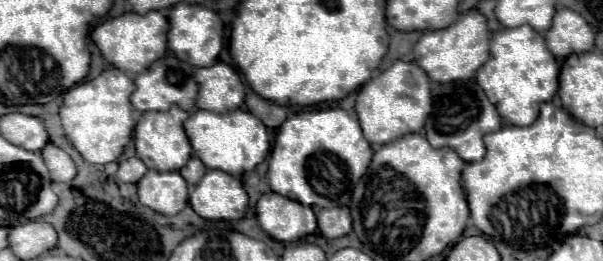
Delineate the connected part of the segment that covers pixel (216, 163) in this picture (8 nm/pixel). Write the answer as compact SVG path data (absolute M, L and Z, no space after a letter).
M199 109L185 121L185 133L191 141L195 155L203 161L207 169L221 169L231 175L253 171L269 151L265 125L261 123L259 117L245 109L235 109L223 115Z

